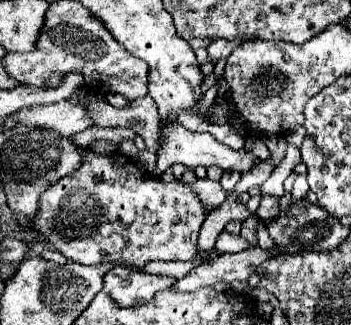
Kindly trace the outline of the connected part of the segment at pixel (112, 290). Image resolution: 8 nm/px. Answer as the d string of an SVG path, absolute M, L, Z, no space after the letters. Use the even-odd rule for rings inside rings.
M114 266L104 276L104 292L110 294L120 306L142 306L152 302L158 290L170 288L176 278L146 274L124 266Z

